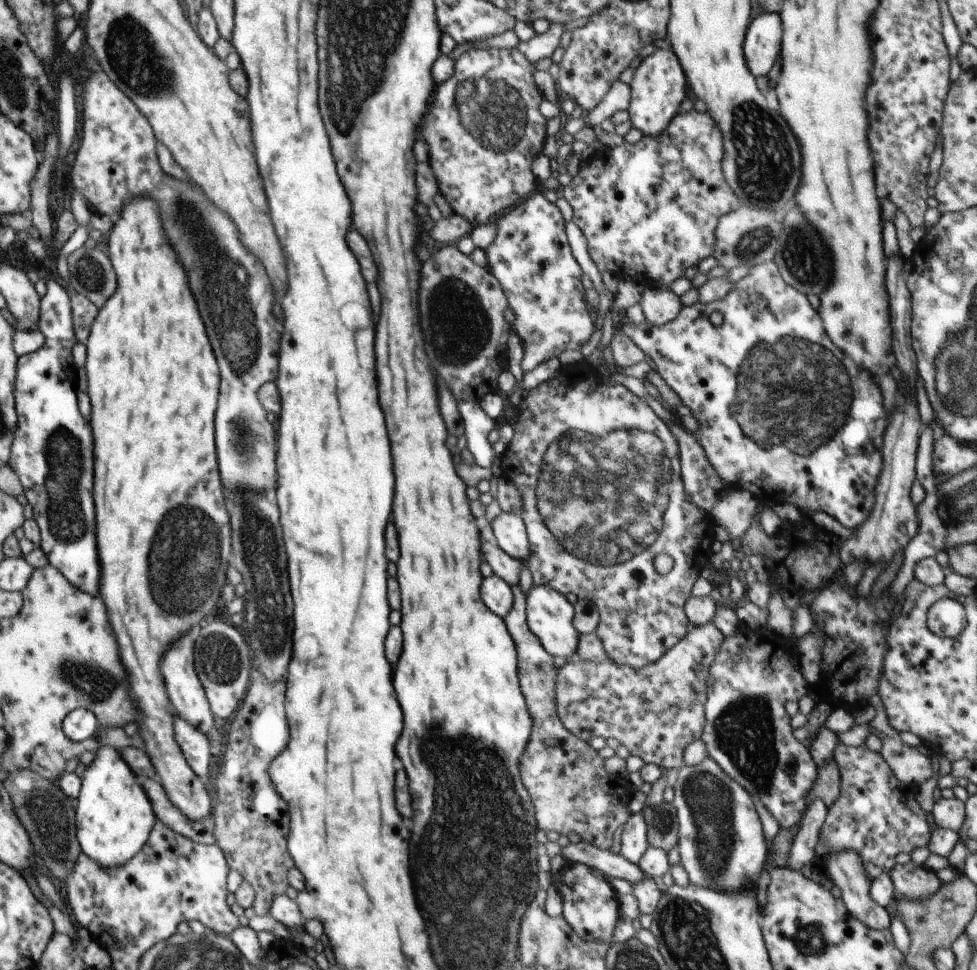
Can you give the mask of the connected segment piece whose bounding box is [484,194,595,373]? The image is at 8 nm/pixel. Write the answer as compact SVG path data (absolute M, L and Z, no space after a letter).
M536 194L534 196L528 196L524 202L510 208L506 212L498 217L495 220L495 223L498 227L498 234L495 237L494 242L490 244L486 250L484 250L485 255L487 256L487 264L489 271L498 279L498 282L501 284L502 290L506 295L507 302L509 304L510 310L514 314L513 328L516 330L521 343L523 344L523 359L521 362L521 367L523 372L530 372L533 368L536 368L540 363L543 363L545 360L551 359L552 357L558 357L565 350L580 350L581 346L588 341L592 332L594 332L594 323L592 321L592 316L590 316L590 305L586 301L585 291L586 289L582 285L582 276L584 273L580 269L580 265L574 256L572 251L570 251L570 244L566 238L565 231L565 221L560 213L560 209L556 203L550 203L542 194Z

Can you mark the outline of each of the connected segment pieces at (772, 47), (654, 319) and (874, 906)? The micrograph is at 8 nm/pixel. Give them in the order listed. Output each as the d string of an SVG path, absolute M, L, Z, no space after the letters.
M760 14L752 20L744 40L744 54L750 72L758 78L768 74L778 60L782 42L782 24L778 14Z
M647 285L637 309L645 314L646 322L661 325L674 320L682 307L680 297L670 288Z
M844 849L827 856L825 863L827 876L838 885L841 892L841 899L844 901L850 914L853 914L861 923L869 926L871 929L883 931L888 929L892 922L890 914L885 907L880 906L872 897L870 892L873 881L865 871L863 860L857 855L856 851Z

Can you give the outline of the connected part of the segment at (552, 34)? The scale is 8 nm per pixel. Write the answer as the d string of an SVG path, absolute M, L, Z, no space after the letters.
M551 24L550 28L541 35L535 35L530 40L517 44L518 49L527 59L534 64L542 58L551 58L560 44L560 37L564 34L564 25Z

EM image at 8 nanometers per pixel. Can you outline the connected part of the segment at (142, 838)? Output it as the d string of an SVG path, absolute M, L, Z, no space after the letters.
M101 746L95 751L94 760L86 767L81 779L79 806L76 807L76 824L79 825L79 839L82 854L92 857L101 867L123 866L146 844L148 834L157 822L154 818L154 805L142 784L136 782L135 771L123 759L120 749L113 746Z

